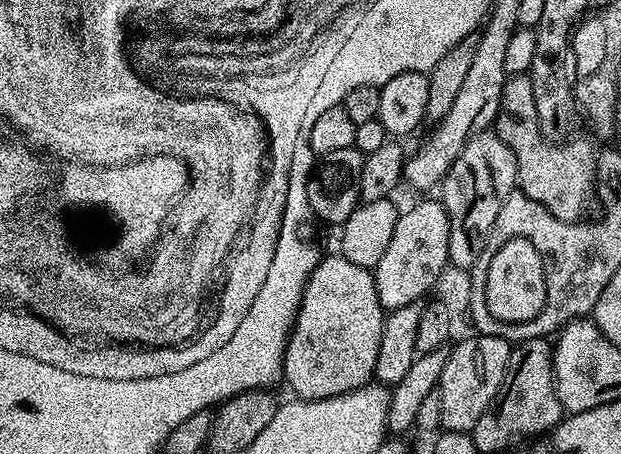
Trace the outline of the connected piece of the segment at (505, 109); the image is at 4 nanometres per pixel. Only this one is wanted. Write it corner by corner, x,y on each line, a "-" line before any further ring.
525,73
507,76
494,125
498,137
504,139
516,155
520,192
552,211
556,219
577,222
590,201
590,193
592,197
596,189
596,149
594,153
593,143
570,141
567,145
553,145
550,142
553,140
544,136
534,106
534,88

